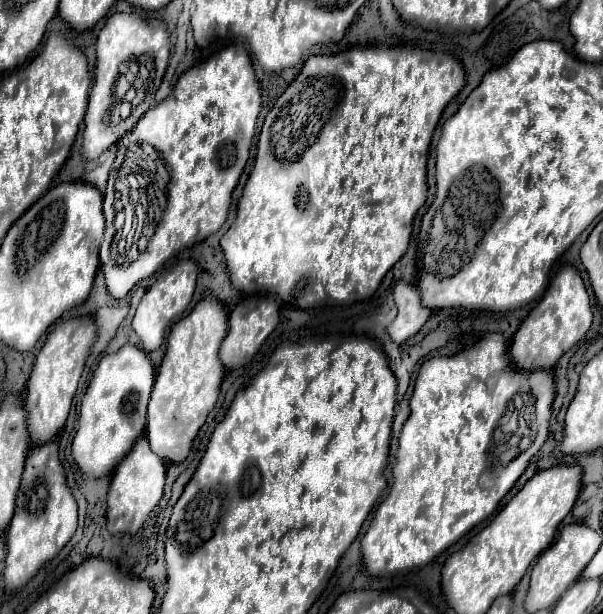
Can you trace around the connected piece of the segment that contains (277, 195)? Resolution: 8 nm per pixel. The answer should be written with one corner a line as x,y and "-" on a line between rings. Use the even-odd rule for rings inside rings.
350,47
333,55
310,57
304,63
300,75
286,87
286,91
278,97
276,105
266,115
258,141
254,169
238,203
238,217
220,239
232,287
242,293
268,291
298,309
312,309
324,299
362,301
372,297
374,291
380,287
384,275
408,249
414,215
426,201
426,161
430,141
444,107
460,93
462,87
464,69
452,55
422,51
418,47

